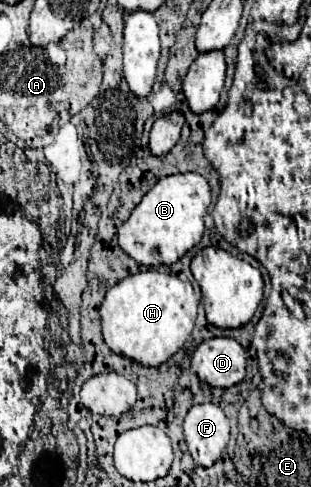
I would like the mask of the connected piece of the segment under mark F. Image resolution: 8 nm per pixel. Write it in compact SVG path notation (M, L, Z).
M215 403L193 405L183 421L185 443L201 467L211 467L227 447L229 419Z

